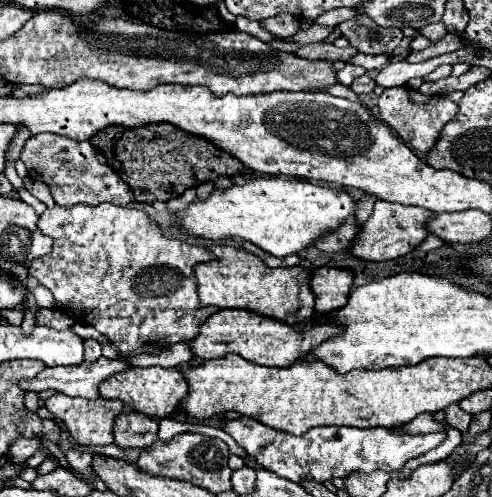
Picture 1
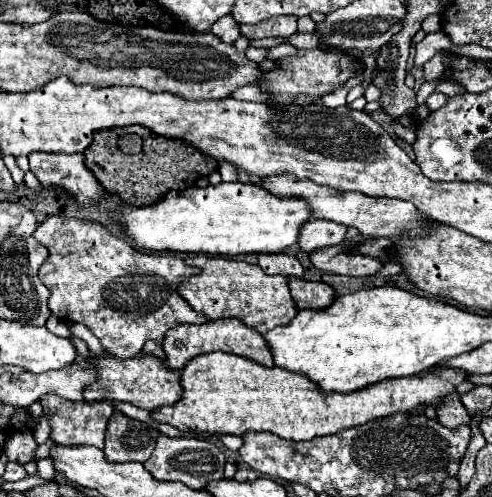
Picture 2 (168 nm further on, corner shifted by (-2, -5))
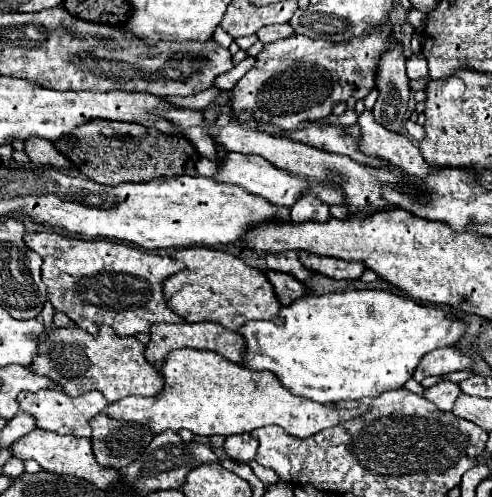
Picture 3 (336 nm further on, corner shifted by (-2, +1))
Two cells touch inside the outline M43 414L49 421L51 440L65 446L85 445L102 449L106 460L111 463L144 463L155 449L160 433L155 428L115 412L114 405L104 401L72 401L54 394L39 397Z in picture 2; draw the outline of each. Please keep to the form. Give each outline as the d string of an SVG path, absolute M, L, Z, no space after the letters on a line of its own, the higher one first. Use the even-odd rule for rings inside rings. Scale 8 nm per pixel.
M45 394L39 397L43 414L49 421L51 440L65 446L85 445L94 448L104 448L107 421L115 413L114 405L104 401L72 401L60 398L54 394Z
M115 412L107 421L102 452L111 463L144 463L151 457L159 435L149 424Z

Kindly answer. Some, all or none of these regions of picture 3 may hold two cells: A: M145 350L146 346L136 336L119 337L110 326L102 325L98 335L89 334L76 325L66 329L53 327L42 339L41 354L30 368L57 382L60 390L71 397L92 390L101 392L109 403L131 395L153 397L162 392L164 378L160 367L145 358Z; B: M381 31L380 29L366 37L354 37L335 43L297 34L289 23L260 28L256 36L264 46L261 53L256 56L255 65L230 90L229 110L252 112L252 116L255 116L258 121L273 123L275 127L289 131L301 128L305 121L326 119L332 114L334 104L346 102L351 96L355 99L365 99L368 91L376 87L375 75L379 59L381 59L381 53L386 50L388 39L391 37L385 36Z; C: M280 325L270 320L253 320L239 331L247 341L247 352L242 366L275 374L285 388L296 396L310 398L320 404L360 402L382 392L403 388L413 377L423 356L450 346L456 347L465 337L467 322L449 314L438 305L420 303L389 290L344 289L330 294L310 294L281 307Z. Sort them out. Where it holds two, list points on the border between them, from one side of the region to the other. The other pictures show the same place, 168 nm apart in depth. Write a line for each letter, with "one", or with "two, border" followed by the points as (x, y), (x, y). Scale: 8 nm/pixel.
A: one
B: two, border (295, 33), (279, 39), (264, 45)
C: one

